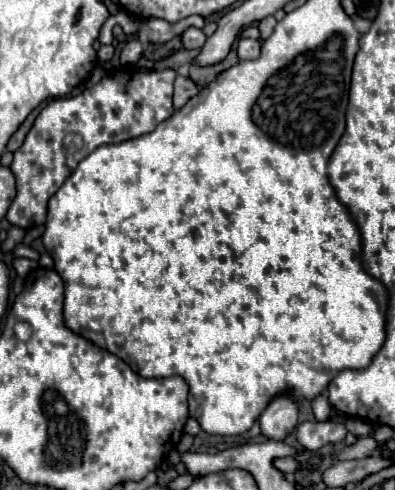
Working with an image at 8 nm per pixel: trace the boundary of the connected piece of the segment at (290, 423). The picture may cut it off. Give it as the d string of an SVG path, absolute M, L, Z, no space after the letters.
M278 394L262 412L260 428L270 440L284 440L298 424L298 404L286 394Z

